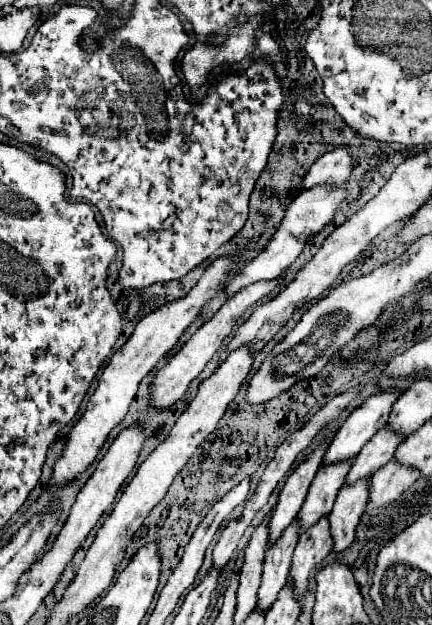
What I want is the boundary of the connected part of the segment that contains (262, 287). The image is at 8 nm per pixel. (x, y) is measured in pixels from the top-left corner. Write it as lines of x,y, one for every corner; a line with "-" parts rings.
283,275
277,277
277,279
273,279
273,281
253,283
253,285
245,287
245,289
241,289
233,299
225,301
223,307
221,307
205,325
201,325
201,327
191,335
191,339
189,339
175,355
171,355
169,361
155,373
155,377
153,377
153,381
151,381
151,391
149,391
151,407
153,407
155,411
165,411
165,409
173,407
175,401
183,399
183,395
185,395
189,383
203,371
203,367
207,365
207,361
221,349
223,341
229,337
229,333
231,333
231,329
233,329
233,323
235,323
237,319
241,319
243,313
245,313
249,307
261,303
263,297
275,295
285,283
287,283
287,281
283,279

